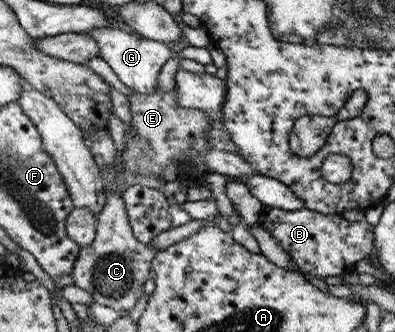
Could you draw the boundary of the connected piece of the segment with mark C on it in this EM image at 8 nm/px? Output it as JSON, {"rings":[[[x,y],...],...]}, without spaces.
{"rings":[[[111,192],[106,195],[103,210],[96,217],[95,235],[89,245],[80,246],[76,260],[71,269],[72,285],[81,288],[92,297],[92,301],[111,307],[115,311],[130,311],[142,294],[143,284],[148,279],[150,263],[156,251],[150,249],[133,237],[129,227],[121,193]]]}

